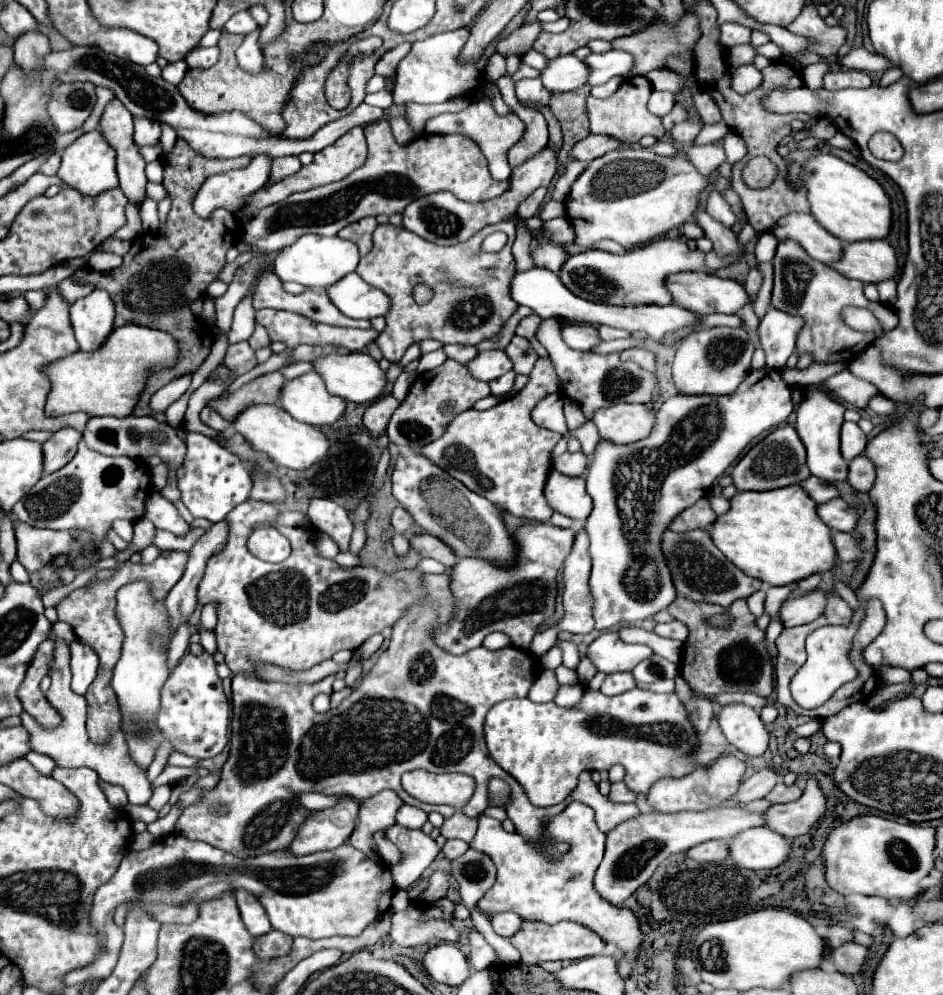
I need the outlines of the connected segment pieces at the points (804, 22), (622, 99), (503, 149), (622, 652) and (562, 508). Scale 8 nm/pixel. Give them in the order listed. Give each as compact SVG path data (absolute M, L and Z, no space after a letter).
M812 3L803 8L802 14L788 26L788 30L808 38L812 42L808 50L816 52L818 56L836 56L840 46L846 42L846 28L828 26Z
M632 76L622 82L622 86L610 98L594 98L588 96L588 116L590 116L590 132L592 134L608 134L620 138L624 142L638 142L642 136L653 136L660 139L666 133L662 119L646 108L652 86L642 76Z
M486 96L482 102L472 102L466 110L458 112L458 114L440 114L432 120L426 122L426 132L428 134L448 134L448 132L462 132L468 138L472 138L474 142L478 142L478 146L482 148L486 160L488 160L488 168L491 176L495 180L507 180L511 175L511 168L508 164L508 150L518 144L526 132L522 120L516 114L506 114L506 116L496 116L490 98Z
M604 632L588 646L586 656L592 660L596 670L612 674L634 670L638 662L646 660L646 656L652 656L652 648L644 644L624 644L616 632Z
M552 470L546 480L544 496L552 510L562 512L568 518L586 520L592 512L592 498L586 492L584 478L568 478Z

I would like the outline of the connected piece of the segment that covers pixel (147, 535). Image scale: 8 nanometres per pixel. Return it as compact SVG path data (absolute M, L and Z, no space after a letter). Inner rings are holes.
M140 518L134 526L136 526L136 528L134 528L134 534L136 534L136 536L132 538L132 542L130 542L130 548L128 548L128 550L124 550L124 552L118 552L118 554L116 554L116 560L118 560L118 562L128 560L134 552L144 550L144 548L146 548L146 546L150 546L150 544L152 544L152 540L154 540L156 528L154 528L146 518Z

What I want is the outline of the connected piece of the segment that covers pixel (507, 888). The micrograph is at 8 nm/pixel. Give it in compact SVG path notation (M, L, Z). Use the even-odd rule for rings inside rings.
M572 802L570 806L566 806L558 816L554 816L552 820L548 820L548 828L544 830L544 836L538 842L530 842L526 840L522 834L518 832L506 832L502 828L500 820L488 818L488 816L480 816L478 818L478 832L476 838L472 840L472 848L488 854L494 864L496 864L496 882L494 886L482 896L482 900L478 900L478 910L482 914L494 916L498 912L516 912L520 914L524 920L538 920L544 924L556 924L560 920L570 920L570 922L578 922L590 930L594 930L594 934L598 934L602 938L604 944L614 944L620 952L618 956L618 972L628 978L636 960L638 960L638 952L640 952L640 944L642 944L642 930L640 930L640 920L638 914L630 908L618 908L614 904L610 904L608 900L602 900L602 896L598 896L596 888L594 888L594 872L598 870L598 864L602 862L604 856L604 842L606 836L598 830L596 822L594 822L594 810L582 802ZM544 838L552 838L554 842L568 842L570 844L570 852L572 854L572 864L568 864L566 854L562 854L560 858L552 858L550 854L546 854L546 844Z

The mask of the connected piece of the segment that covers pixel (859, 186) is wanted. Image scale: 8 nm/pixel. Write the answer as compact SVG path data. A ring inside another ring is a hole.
M834 154L810 156L800 172L802 188L810 202L810 214L826 228L832 236L842 242L886 238L890 232L890 200L882 186L860 168L836 158Z

